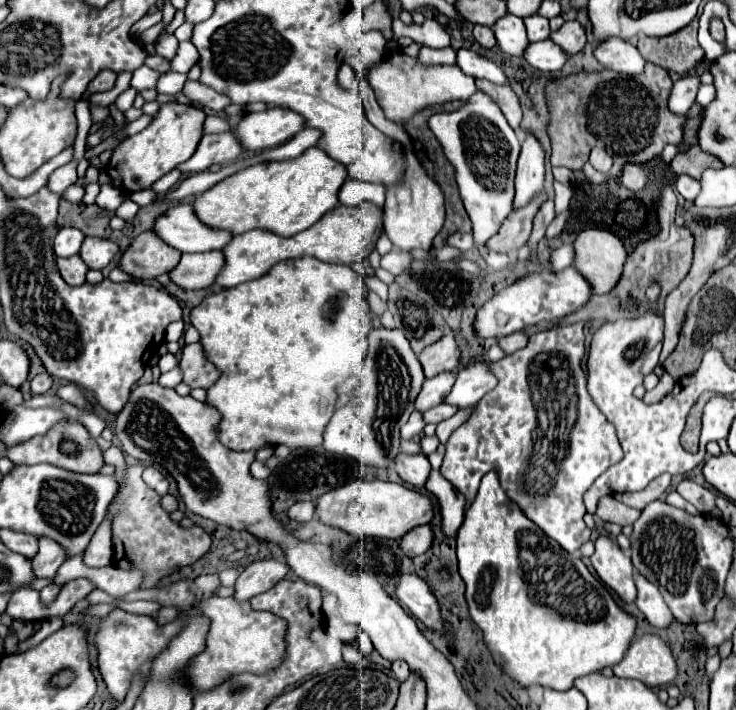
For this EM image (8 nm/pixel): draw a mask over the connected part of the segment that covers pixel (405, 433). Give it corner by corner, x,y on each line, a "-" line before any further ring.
413,411
411,417
409,417
409,421
401,427
401,437
403,439
415,439
417,435
423,433
423,427
425,427
423,415
419,411

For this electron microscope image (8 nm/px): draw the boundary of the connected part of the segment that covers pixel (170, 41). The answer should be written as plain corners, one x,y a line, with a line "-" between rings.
172,34
160,35
156,43
156,53
168,60
171,60
178,49
179,41

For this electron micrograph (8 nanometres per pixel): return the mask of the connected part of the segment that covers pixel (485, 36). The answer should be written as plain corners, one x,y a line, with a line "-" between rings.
475,25
475,29
473,29
473,37
475,37
475,41
477,41
481,47
485,47
485,49
493,49
493,47
495,47
495,37
493,37
491,27

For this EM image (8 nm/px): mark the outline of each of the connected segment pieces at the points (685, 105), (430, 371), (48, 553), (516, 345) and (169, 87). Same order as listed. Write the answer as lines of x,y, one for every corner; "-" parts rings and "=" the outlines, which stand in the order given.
685,77
679,79
669,95
669,109
677,115
685,115
689,107
695,103
695,95
699,89
699,77
=
443,335
439,341
427,345
419,353
419,361
423,365
423,373
427,379
439,375
441,371
457,371
459,369
459,349
453,335
=
41,537
39,539
39,551
31,559
35,577
39,577
39,579
53,579
57,569
59,569
59,565
63,561
65,561
65,551
61,549
61,545
57,545
53,539
=
513,333
513,335
507,335
507,337
501,337
501,339
497,339
497,345
505,351
505,353
513,353
513,351
517,351
517,349
521,349
521,347
525,347
525,343
527,343
527,335
525,333
=
169,71
169,73
161,73
159,75
159,81
157,81
157,87
155,91
159,95
175,95
183,89
183,75
181,73
175,73
175,71

